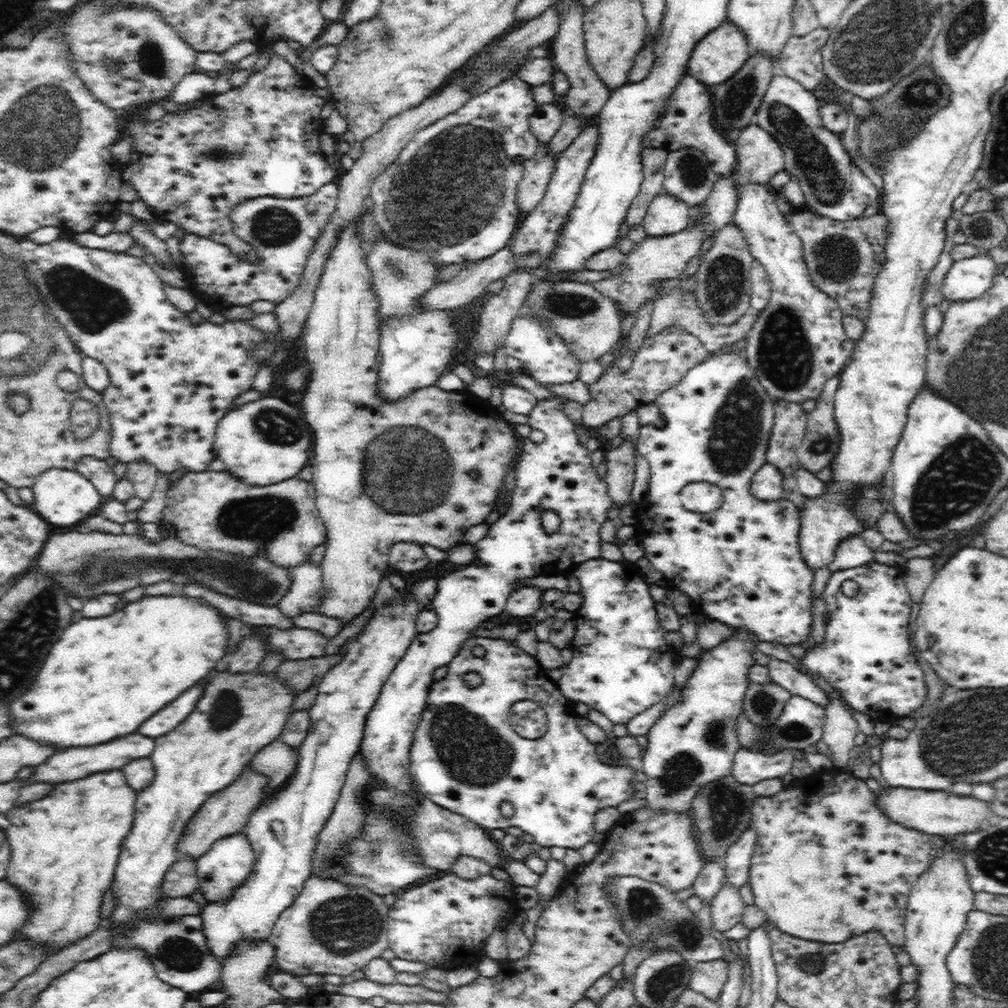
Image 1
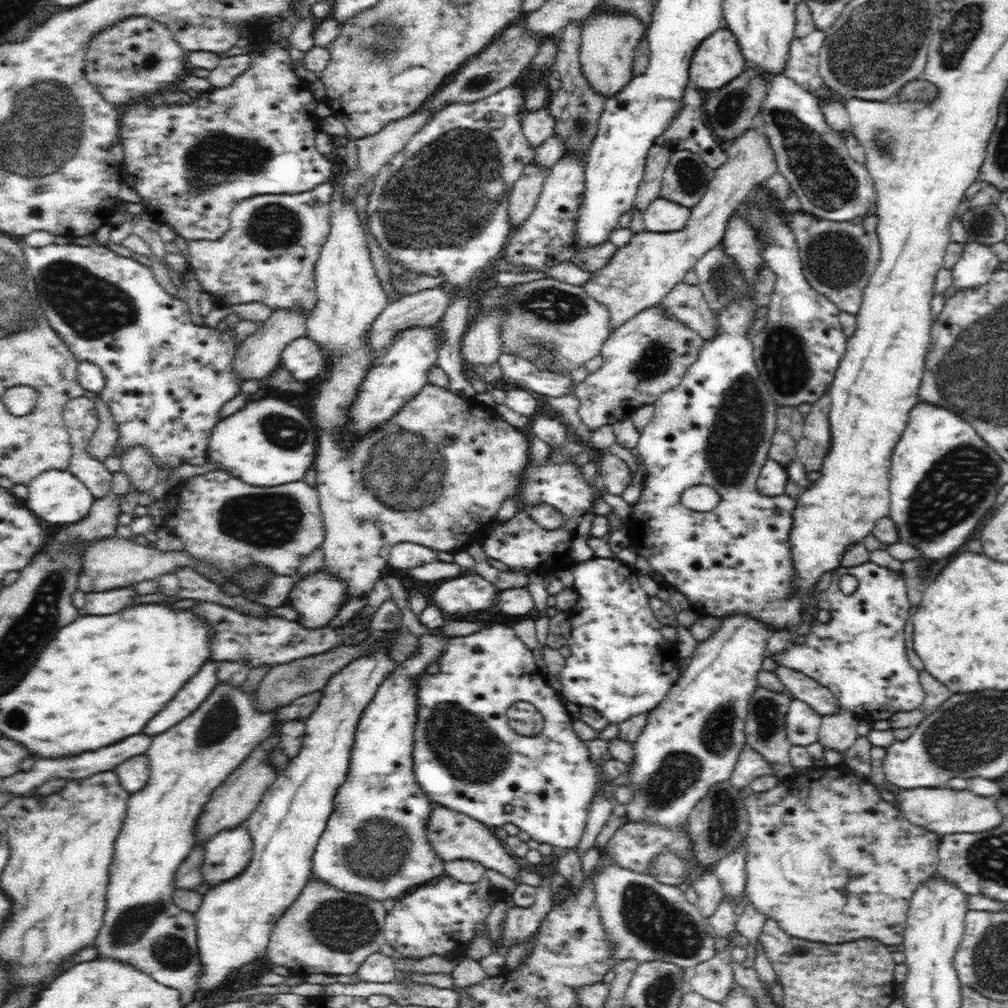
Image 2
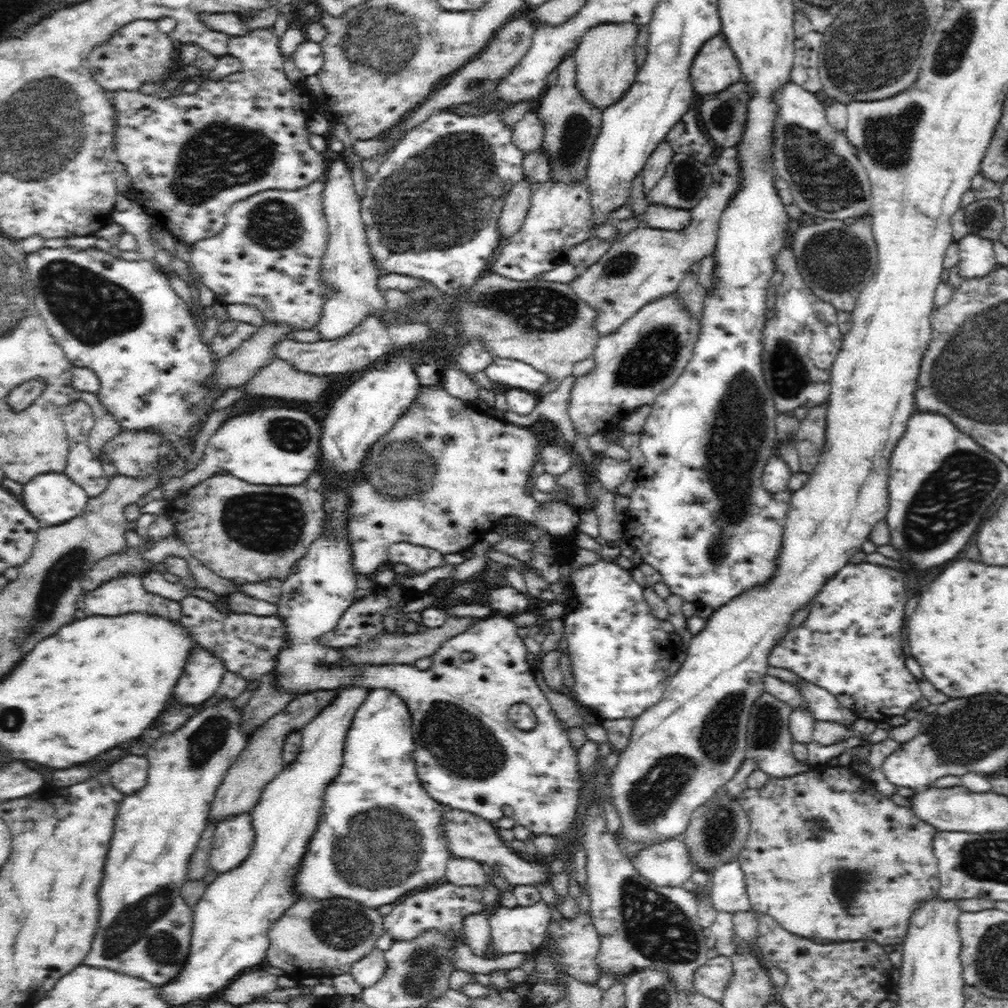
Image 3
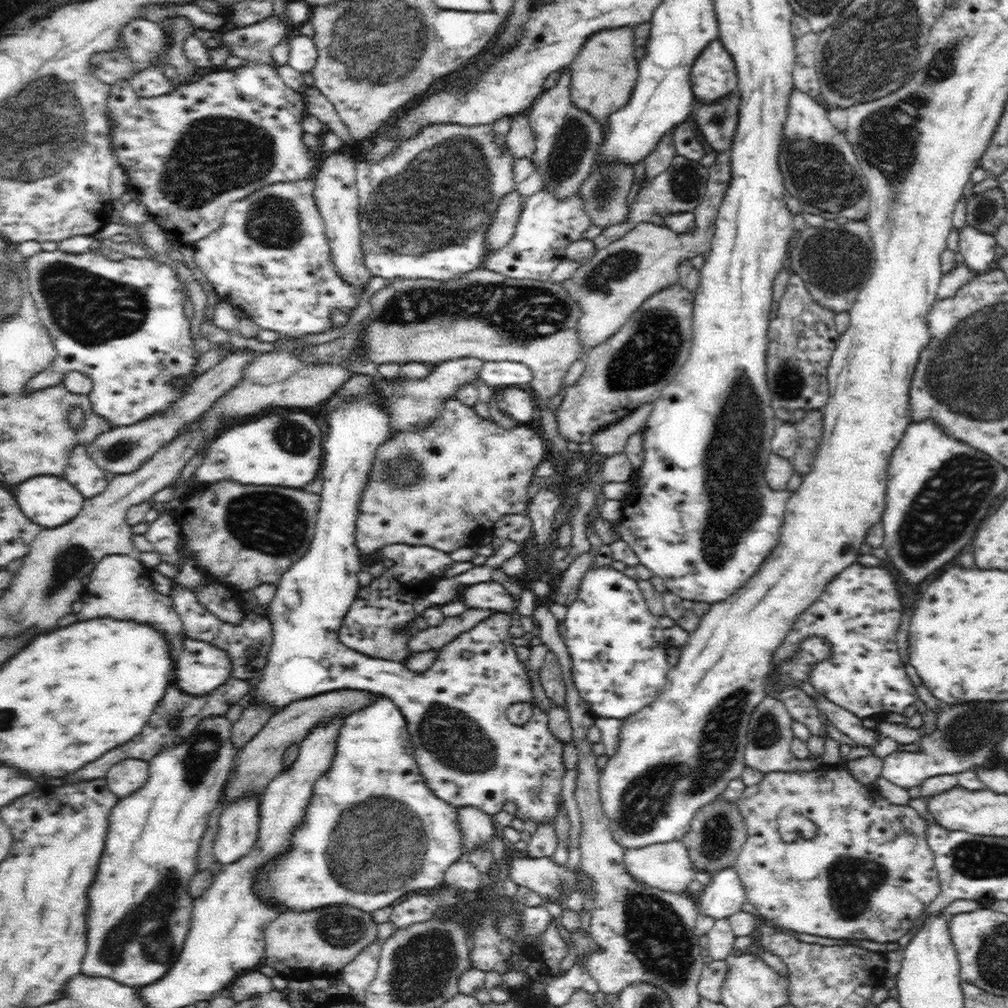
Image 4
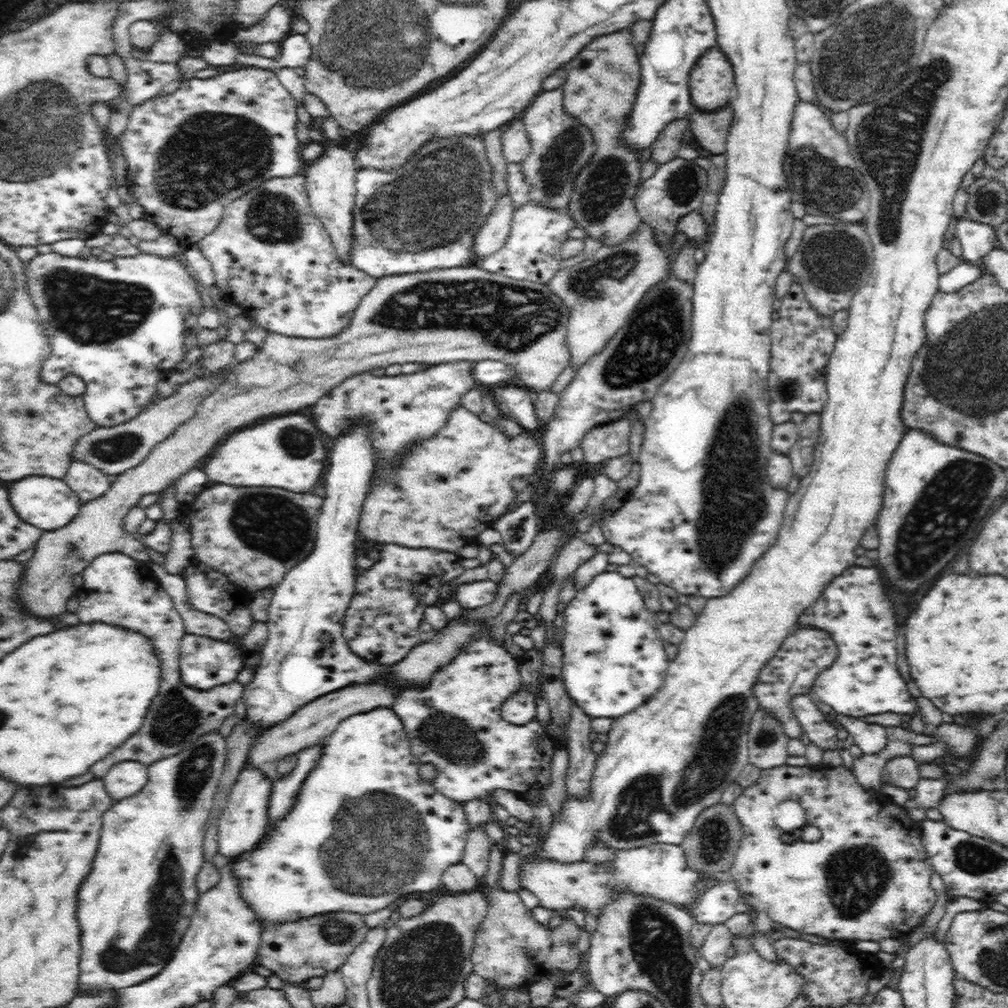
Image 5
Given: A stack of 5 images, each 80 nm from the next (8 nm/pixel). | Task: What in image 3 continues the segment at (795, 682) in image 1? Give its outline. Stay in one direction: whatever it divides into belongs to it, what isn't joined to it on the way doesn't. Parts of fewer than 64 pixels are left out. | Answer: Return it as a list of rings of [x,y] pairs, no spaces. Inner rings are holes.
[[[802,679],[802,681],[803,683],[796,687],[817,721],[836,722],[844,727],[854,727],[859,718],[852,713],[852,710],[841,706],[830,692],[807,680]]]

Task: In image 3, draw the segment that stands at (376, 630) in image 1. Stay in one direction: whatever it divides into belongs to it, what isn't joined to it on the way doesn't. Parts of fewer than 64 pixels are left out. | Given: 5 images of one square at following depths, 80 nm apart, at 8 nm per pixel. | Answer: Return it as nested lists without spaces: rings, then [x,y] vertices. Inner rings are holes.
[[[358,681],[338,685],[334,690],[336,694],[332,702],[324,706],[301,731],[301,747],[297,758],[292,763],[285,764],[284,771],[277,774],[263,790],[258,804],[250,813],[254,831],[252,852],[238,868],[218,874],[218,877],[205,888],[200,900],[192,907],[191,952],[188,954],[187,968],[174,982],[158,986],[172,1005],[180,1006],[190,1004],[193,1000],[207,1000],[208,996],[222,991],[244,969],[252,968],[265,959],[270,944],[268,933],[271,926],[296,902],[293,892],[293,886],[297,883],[295,876],[302,855],[307,851],[308,841],[318,828],[326,785],[340,773],[348,728],[352,726],[356,712],[359,712],[360,706],[367,701],[371,691],[371,687],[366,687]]]

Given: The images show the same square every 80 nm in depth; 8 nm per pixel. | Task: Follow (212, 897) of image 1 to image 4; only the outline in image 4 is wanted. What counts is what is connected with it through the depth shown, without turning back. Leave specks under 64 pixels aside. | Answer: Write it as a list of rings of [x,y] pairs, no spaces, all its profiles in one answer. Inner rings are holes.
[[[259,796],[240,797],[215,815],[218,828],[214,835],[213,856],[216,862],[230,865],[248,854],[260,831]]]

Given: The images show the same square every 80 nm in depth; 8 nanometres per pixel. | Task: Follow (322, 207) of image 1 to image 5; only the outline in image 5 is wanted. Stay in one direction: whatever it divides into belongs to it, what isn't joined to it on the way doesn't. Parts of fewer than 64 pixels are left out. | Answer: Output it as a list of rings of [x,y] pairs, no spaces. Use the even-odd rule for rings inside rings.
[[[273,178],[226,206],[216,230],[197,243],[214,275],[214,292],[243,307],[244,314],[267,331],[300,338],[330,338],[347,326],[363,296],[377,280],[354,266],[341,264],[328,232],[312,211],[306,178]]]

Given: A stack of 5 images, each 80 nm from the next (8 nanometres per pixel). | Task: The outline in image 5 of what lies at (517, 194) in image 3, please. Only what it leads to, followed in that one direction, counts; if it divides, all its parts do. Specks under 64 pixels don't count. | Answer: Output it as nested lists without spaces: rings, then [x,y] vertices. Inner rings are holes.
[[[509,194],[498,196],[494,210],[490,212],[484,226],[480,226],[478,234],[474,236],[474,254],[476,258],[484,259],[494,252],[498,252],[510,238],[514,205]]]

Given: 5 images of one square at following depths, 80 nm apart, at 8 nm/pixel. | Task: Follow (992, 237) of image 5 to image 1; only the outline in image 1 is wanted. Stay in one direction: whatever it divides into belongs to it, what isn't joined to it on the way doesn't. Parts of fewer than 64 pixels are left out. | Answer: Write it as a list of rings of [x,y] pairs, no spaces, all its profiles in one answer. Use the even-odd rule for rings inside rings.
[[[988,252],[954,261],[941,288],[943,300],[954,303],[980,297],[992,286],[996,265]]]

